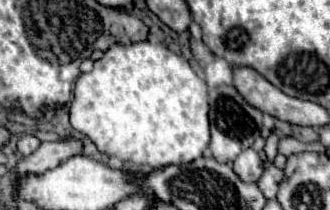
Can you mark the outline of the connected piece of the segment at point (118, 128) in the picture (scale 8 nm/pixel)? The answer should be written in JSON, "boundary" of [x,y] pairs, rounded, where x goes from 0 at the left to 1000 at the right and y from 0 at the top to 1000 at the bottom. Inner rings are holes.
{"boundary":[[[427,195],[403,214],[342,214],[288,290],[276,348],[252,348],[221,433],[227,471],[209,519],[227,624],[264,643],[288,700],[336,748],[409,776],[421,795],[488,805],[506,786],[555,786],[609,748],[633,690],[633,481],[627,395],[579,329],[579,310],[512,243],[500,214]]]}

